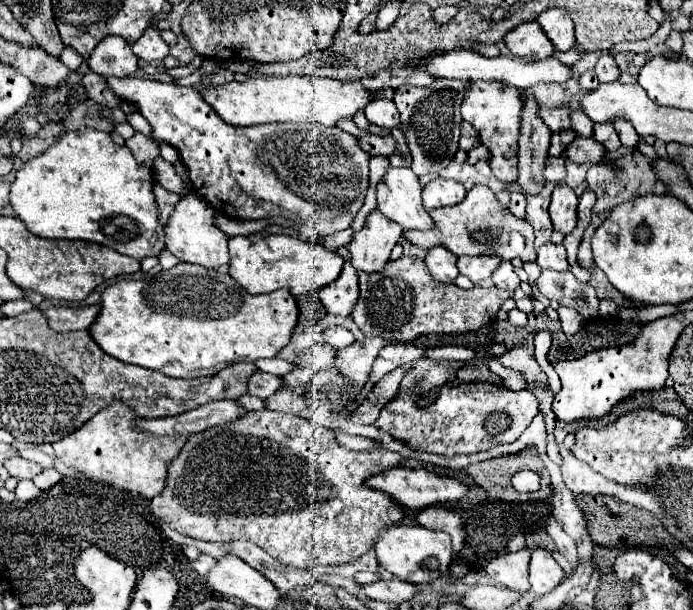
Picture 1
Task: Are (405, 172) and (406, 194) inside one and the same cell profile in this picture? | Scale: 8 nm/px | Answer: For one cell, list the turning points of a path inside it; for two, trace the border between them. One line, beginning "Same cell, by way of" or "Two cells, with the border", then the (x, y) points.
Same cell, by way of (407, 183)

